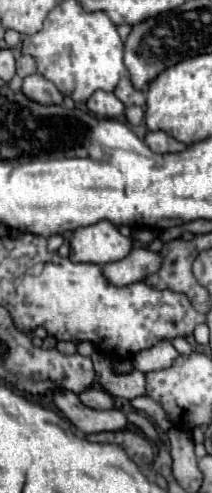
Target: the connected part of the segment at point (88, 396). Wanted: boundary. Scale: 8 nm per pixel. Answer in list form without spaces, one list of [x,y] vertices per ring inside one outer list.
[[[88,388],[84,392],[78,394],[80,396],[80,402],[88,408],[94,408],[94,410],[110,410],[114,408],[114,402],[112,402],[112,396],[108,392],[104,392],[102,388]]]

